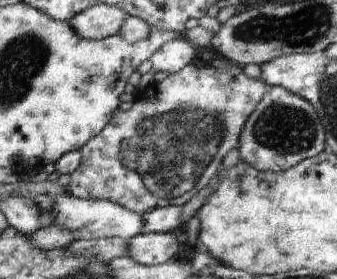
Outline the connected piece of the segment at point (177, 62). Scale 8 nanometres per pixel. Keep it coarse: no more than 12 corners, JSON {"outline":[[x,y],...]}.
{"outline":[[181,35],[150,57],[151,71],[174,74],[197,58]]}

